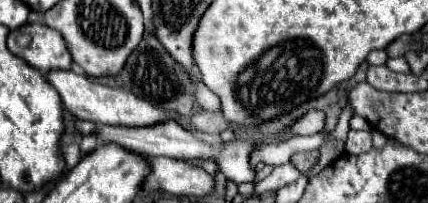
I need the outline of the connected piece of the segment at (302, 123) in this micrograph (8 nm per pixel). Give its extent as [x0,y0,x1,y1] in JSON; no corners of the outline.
[292,109,324,135]

